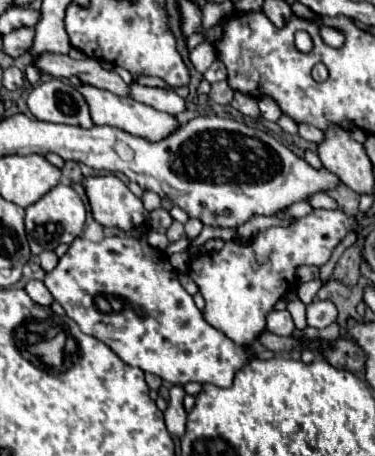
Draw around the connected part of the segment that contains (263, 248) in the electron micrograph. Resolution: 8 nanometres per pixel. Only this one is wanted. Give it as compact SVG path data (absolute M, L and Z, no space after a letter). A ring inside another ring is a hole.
M312 210L304 218L294 218L290 226L274 226L260 234L256 234L247 243L228 240L220 252L200 254L200 268L190 266L190 276L198 284L200 294L206 300L204 318L218 330L222 330L228 338L232 338L238 346L252 346L258 338L258 332L266 328L266 314L272 306L282 300L292 288L296 288L296 268L302 264L322 266L330 260L332 250L340 244L340 240L354 228L352 216L342 210Z

